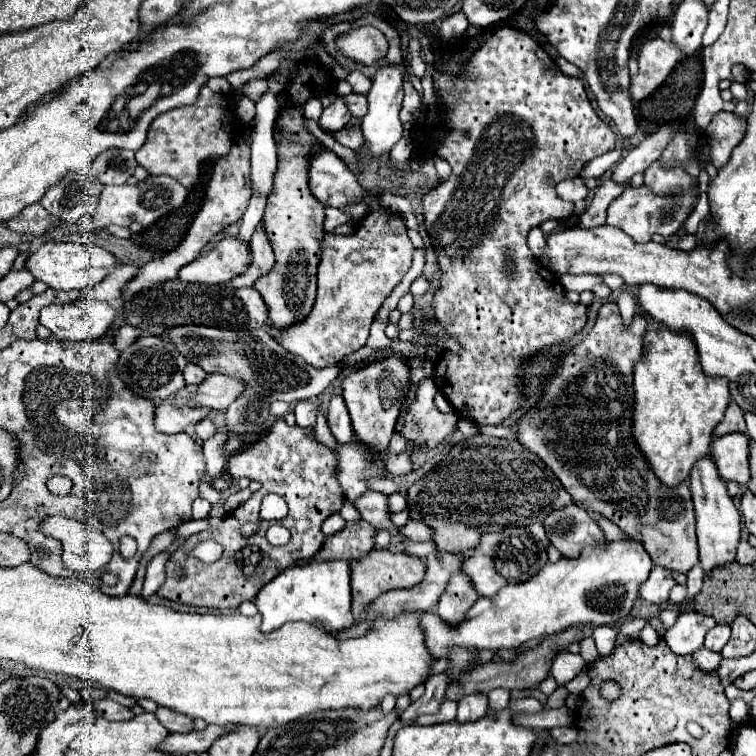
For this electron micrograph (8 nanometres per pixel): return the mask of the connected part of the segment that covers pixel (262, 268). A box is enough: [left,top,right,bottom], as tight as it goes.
[232,223,274,289]

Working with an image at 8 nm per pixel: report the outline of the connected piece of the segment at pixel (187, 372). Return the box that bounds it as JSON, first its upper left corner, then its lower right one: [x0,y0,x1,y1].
[184,363,206,385]

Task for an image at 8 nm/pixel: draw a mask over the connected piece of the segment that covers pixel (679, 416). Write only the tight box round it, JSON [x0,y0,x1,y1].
[634,327,730,487]

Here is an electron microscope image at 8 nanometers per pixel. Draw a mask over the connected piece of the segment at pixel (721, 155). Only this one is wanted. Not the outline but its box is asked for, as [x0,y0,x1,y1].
[706,111,746,169]

